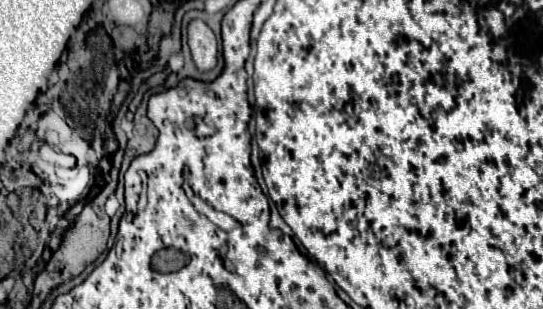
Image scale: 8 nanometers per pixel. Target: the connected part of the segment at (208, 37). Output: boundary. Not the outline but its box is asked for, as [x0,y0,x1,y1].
[188,19,218,71]

